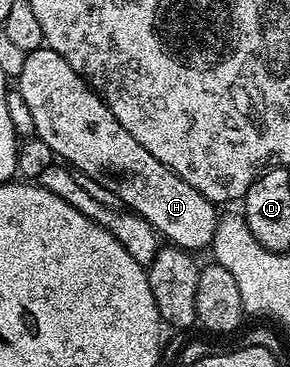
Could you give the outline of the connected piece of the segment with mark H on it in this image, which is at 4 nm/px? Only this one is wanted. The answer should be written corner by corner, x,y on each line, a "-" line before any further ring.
45,45
37,51
29,51
25,57
25,65
18,76
18,90
26,100
26,106
34,117
34,129
36,138
41,139
50,147
55,158
63,161
69,168
75,169
85,180
93,179
100,187
105,187
116,199
121,199
123,206
130,212
135,212
151,225
153,230
173,247
183,247
189,253
197,253
203,249
211,248
214,229
218,218
217,204
211,203
194,185
182,181
178,173
174,173
162,161
158,161
110,113
103,99
88,86
83,77
58,53
54,53
51,47

